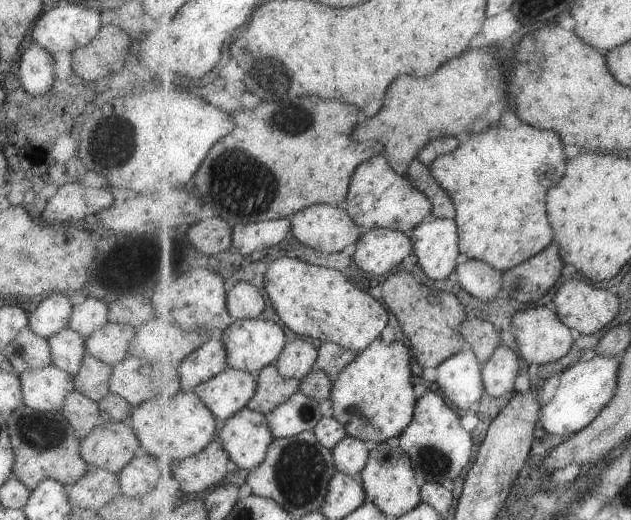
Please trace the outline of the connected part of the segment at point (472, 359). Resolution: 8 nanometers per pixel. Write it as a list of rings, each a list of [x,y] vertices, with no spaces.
[[[467,347],[437,367],[438,375],[433,387],[442,390],[447,401],[450,401],[455,408],[462,409],[462,411],[473,409],[486,394],[483,367],[484,364],[478,359],[478,356]]]

